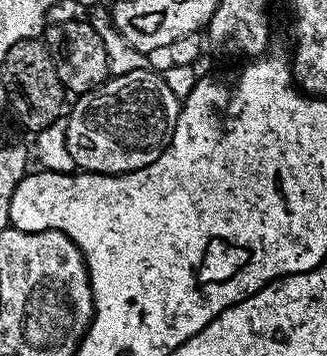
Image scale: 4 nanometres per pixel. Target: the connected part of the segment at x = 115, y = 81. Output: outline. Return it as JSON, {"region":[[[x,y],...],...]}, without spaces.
{"region":[[[152,68],[148,69],[132,69],[129,74],[121,74],[119,76],[112,76],[110,79],[98,85],[93,91],[88,93],[80,93],[74,98],[75,106],[70,106],[69,112],[66,114],[67,121],[67,145],[69,154],[73,157],[73,163],[76,170],[85,173],[132,173],[138,169],[149,167],[149,163],[153,163],[165,151],[165,147],[170,143],[171,136],[175,133],[177,127],[177,119],[179,118],[179,106],[181,100],[177,95],[173,95],[173,91],[169,89],[162,72],[156,71]]]}

